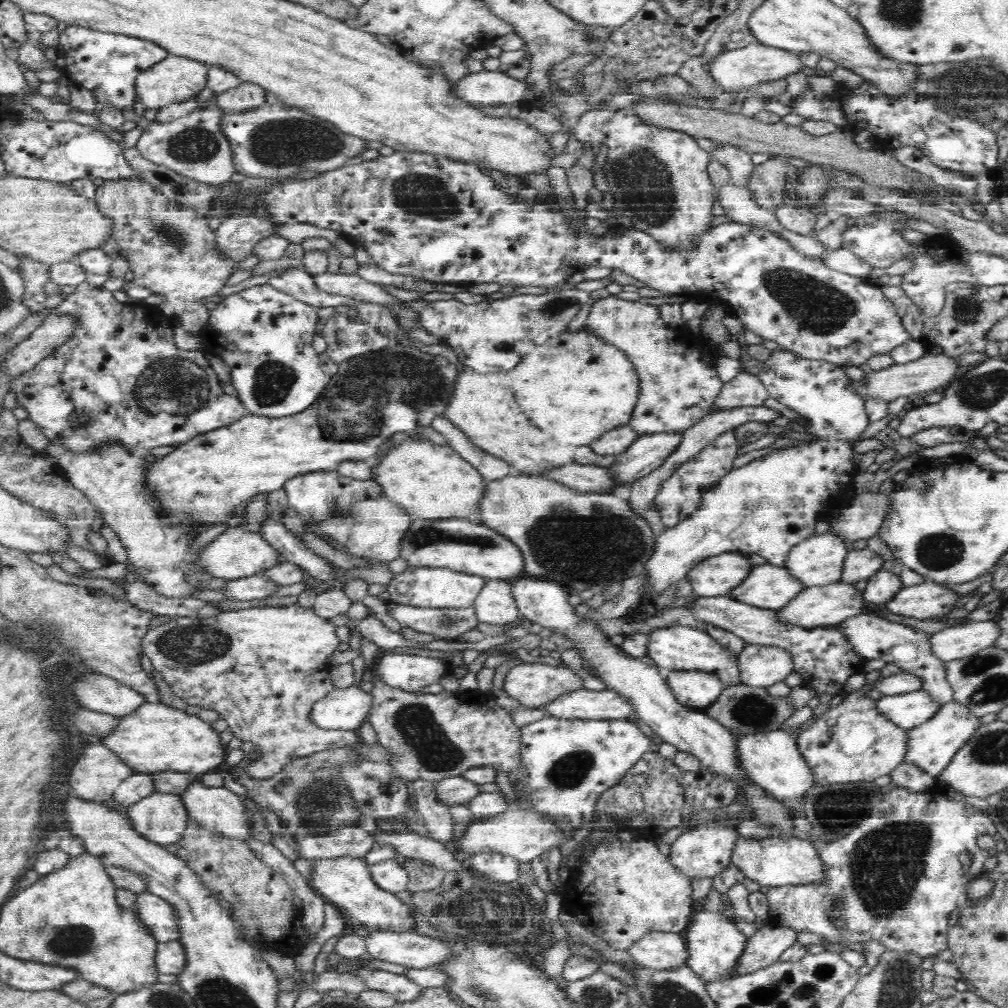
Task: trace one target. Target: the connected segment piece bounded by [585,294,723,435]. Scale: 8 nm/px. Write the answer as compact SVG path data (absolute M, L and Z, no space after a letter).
M611 294L593 301L585 326L624 349L636 365L642 388L629 423L640 435L685 431L706 416L719 398L723 382L715 366L688 356L690 346L666 328L658 306Z

